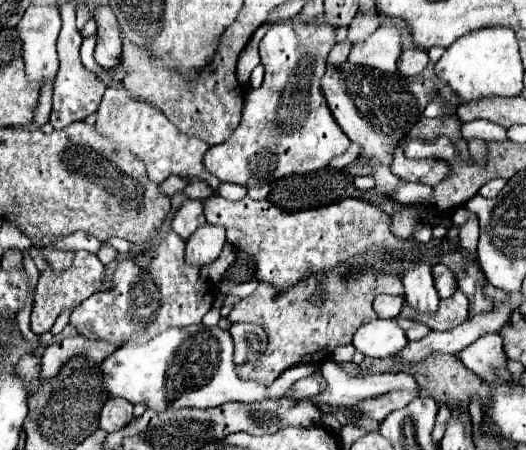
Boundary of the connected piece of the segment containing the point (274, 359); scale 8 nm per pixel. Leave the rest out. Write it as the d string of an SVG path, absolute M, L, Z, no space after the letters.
M338 269L316 273L286 289L276 289L272 283L260 281L258 289L234 305L228 315L230 323L254 323L268 333L268 353L250 367L236 367L242 379L256 379L270 385L274 379L298 363L320 365L322 359L332 357L332 349L352 343L360 325L366 323L366 313L372 313L372 301L380 293L404 295L404 285L398 275L358 273L342 277Z

